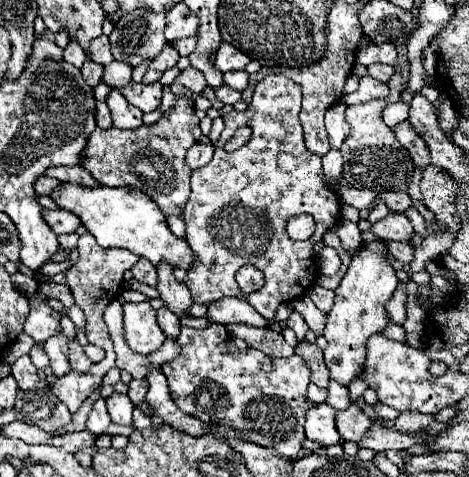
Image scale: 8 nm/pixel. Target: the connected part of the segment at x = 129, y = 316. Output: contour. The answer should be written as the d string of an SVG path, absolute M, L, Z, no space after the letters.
M149 302L123 304L123 326L125 340L133 352L151 354L165 340L165 334L155 320L155 310Z

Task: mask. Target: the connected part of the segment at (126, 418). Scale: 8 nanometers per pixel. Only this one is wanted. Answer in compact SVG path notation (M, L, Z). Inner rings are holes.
M113 392L113 396L107 398L107 410L109 416L115 424L123 424L123 426L131 426L131 414L133 414L133 402L129 400L127 394L119 394Z

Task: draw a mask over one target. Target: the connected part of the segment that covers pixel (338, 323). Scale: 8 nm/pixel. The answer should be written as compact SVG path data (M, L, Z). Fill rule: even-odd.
M371 242L353 256L347 274L335 290L335 304L327 314L327 328L323 336L327 338L329 346L325 348L325 364L331 372L331 378L341 386L349 386L349 382L363 372L367 338L371 334L383 332L389 324L385 304L391 300L399 280L395 276L395 270L385 260L385 252L385 242Z

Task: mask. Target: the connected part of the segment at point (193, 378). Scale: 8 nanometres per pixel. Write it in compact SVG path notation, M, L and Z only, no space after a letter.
M211 324L203 330L183 326L175 342L181 346L181 352L177 354L177 358L163 364L163 372L169 382L171 398L181 412L203 422L223 420L227 424L235 424L235 428L243 430L255 444L273 446L281 456L291 460L299 456L301 442L305 440L303 420L307 408L313 406L307 400L307 386L311 372L301 356L295 354L291 358L271 358L255 348L239 350L223 324Z

